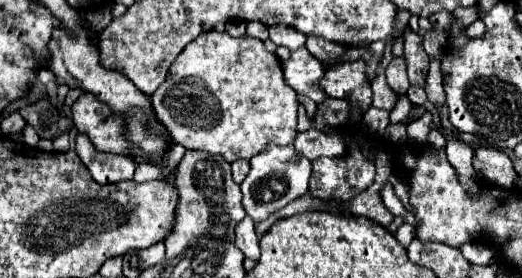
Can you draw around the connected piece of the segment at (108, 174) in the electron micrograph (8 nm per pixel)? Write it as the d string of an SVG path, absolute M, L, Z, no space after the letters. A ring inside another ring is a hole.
M78 133L76 153L82 157L82 163L88 167L92 177L102 185L118 183L118 181L130 181L134 177L136 163L130 157L98 151L94 147L94 143L88 141L86 133Z

